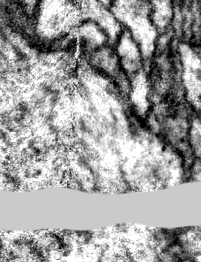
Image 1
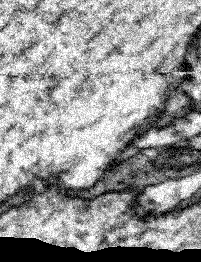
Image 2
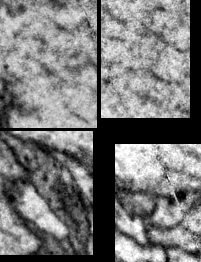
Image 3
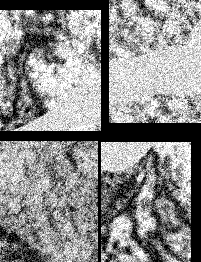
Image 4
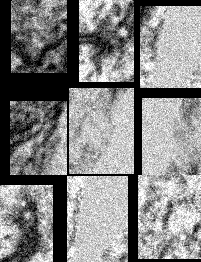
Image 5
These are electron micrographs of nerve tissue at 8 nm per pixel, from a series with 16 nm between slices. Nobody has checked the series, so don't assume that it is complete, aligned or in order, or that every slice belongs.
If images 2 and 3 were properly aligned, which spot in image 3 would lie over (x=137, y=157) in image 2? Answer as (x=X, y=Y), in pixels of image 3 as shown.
(x=56, y=164)

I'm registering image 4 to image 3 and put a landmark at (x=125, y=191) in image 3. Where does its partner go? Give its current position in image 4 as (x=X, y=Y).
(x=166, y=190)

